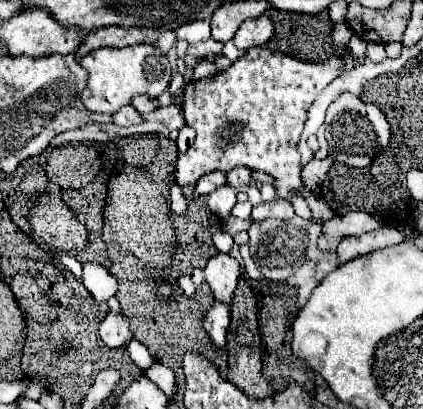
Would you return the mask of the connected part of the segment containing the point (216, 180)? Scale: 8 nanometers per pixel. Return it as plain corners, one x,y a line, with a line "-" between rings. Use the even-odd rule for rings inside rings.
213,171
213,173
207,173
205,177
199,179
199,183
195,185
195,197
201,197
201,195
209,195
213,193
215,189
227,185
227,177
225,173
221,171

